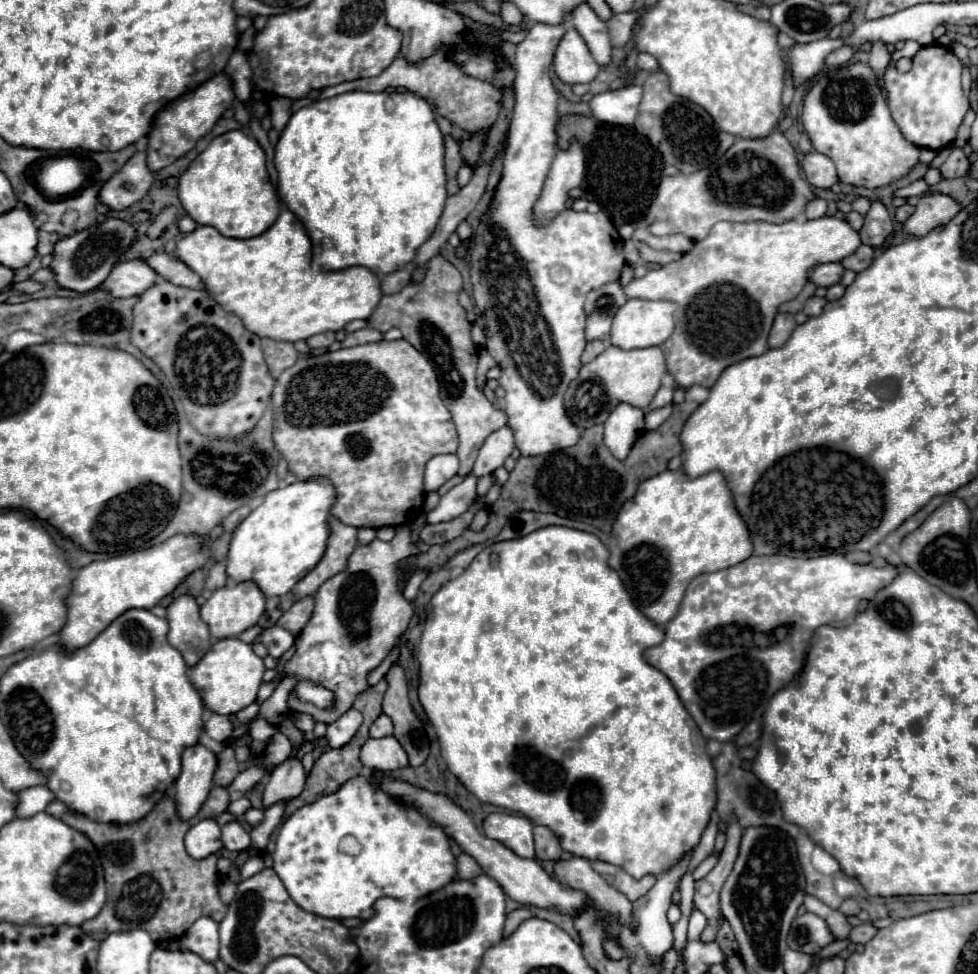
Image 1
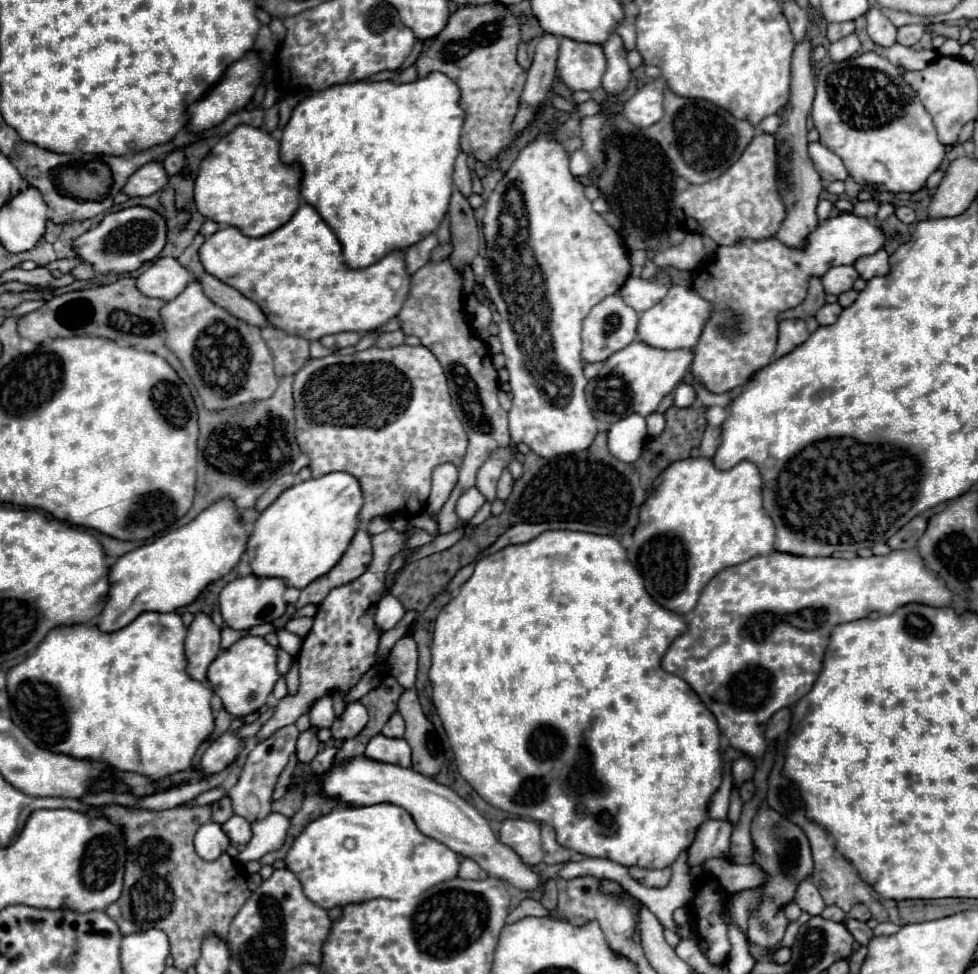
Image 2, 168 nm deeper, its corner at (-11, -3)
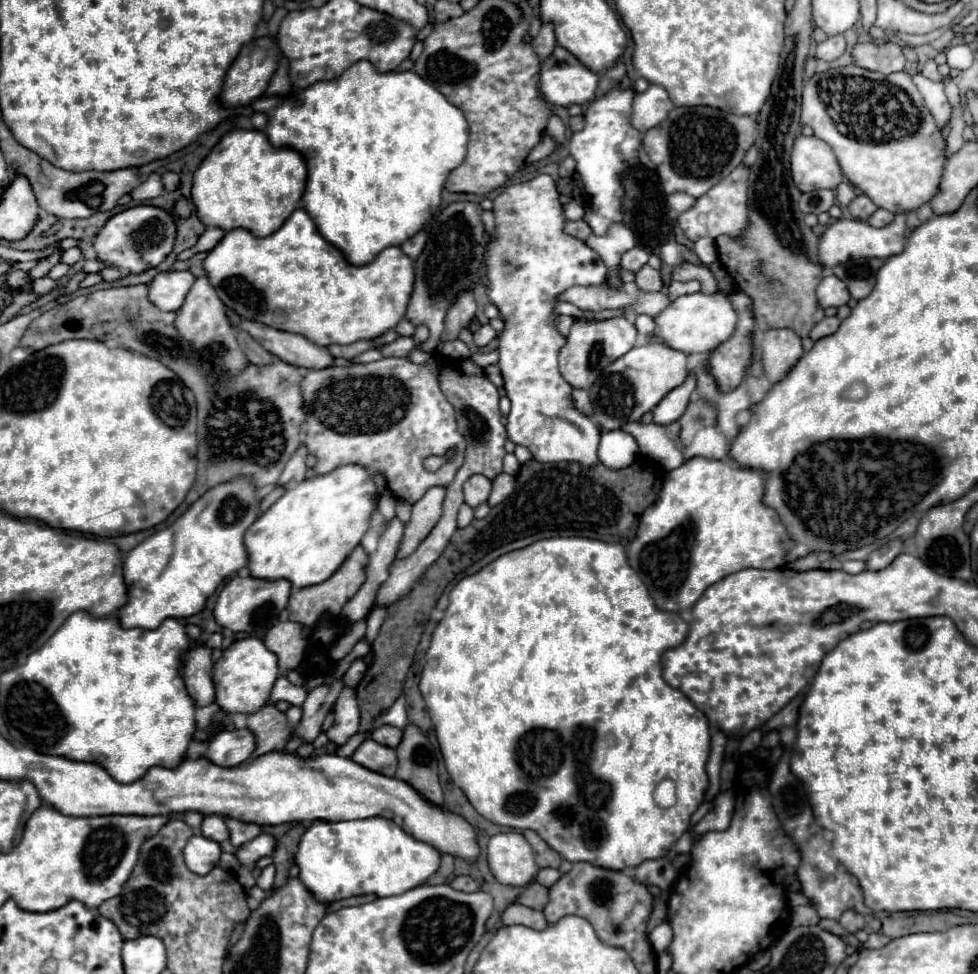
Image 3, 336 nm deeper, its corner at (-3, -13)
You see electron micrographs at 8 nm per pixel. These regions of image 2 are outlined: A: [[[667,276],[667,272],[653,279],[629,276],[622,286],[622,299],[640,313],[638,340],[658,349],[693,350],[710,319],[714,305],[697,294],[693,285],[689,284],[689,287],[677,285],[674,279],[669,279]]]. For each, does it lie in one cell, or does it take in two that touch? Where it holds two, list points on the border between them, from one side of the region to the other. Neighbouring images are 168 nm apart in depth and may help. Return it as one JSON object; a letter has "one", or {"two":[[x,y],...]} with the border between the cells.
{"A":{"two":[[674,282],[660,300],[640,314]]}}

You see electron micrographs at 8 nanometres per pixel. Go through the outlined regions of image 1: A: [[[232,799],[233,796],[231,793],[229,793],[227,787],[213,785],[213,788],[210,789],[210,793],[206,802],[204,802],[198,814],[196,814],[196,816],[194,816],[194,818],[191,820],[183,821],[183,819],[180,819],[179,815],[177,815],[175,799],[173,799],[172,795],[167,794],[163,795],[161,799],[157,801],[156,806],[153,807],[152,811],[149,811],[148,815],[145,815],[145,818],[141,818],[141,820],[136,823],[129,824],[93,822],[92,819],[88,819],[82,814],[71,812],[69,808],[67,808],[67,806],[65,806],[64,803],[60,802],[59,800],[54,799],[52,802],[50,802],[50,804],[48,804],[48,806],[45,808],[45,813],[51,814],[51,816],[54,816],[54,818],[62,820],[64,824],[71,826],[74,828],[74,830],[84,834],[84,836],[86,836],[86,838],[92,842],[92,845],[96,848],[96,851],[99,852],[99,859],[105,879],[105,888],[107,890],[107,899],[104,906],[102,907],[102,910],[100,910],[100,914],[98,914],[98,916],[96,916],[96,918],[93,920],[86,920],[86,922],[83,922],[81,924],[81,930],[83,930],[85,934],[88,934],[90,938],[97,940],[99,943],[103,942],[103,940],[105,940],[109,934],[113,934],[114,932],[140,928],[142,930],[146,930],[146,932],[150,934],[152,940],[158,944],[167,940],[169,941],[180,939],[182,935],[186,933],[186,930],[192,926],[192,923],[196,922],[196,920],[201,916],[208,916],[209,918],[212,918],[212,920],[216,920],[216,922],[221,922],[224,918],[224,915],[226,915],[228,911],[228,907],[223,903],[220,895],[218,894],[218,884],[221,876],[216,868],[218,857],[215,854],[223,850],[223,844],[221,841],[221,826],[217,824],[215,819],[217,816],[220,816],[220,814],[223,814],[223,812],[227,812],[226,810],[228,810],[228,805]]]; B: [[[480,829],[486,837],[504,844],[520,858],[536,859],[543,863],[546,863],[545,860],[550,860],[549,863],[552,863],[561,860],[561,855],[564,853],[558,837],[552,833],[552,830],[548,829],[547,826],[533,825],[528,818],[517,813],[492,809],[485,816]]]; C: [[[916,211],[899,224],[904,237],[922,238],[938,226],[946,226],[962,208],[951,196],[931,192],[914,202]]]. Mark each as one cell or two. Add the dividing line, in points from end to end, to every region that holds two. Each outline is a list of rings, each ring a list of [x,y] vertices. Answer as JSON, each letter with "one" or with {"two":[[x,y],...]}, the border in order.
{"A":{"two":[[214,819],[200,819],[185,834],[183,840],[185,850],[196,859],[214,854]]},"B":{"two":[[533,825],[532,836],[535,858]]},"C":"one"}

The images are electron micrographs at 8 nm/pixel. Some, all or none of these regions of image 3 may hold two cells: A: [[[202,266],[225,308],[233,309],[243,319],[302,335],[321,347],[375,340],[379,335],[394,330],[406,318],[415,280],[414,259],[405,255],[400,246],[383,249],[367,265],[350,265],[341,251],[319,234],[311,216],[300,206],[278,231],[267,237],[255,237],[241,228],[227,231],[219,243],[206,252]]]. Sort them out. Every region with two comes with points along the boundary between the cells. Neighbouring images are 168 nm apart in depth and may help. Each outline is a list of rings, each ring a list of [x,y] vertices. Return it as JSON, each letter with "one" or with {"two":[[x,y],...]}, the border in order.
{"A":"one"}

